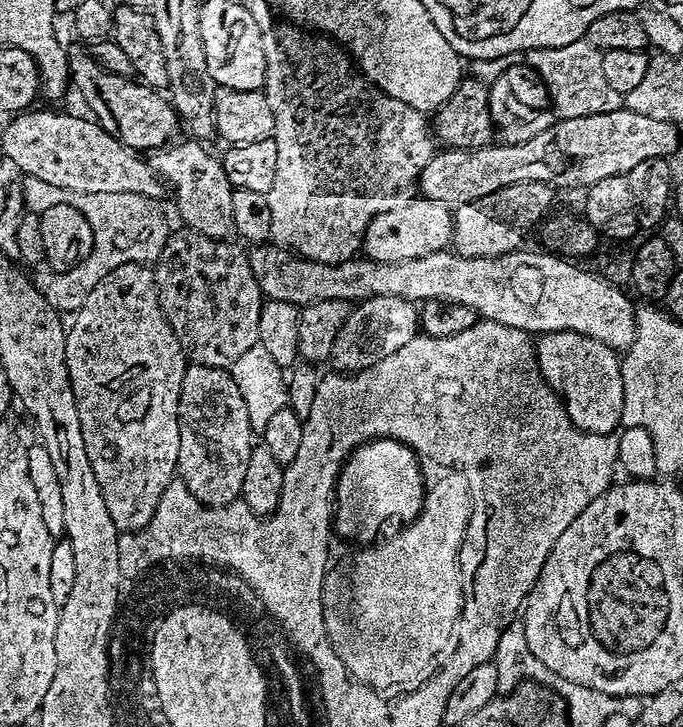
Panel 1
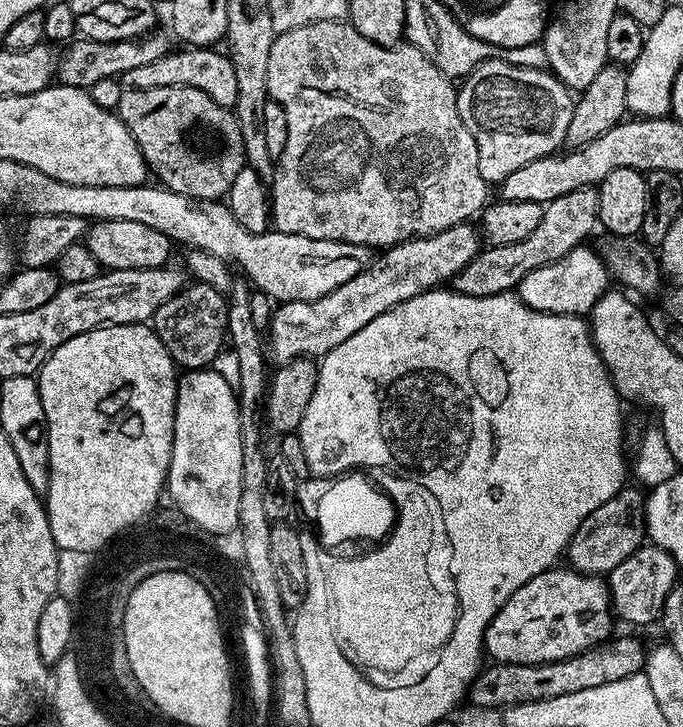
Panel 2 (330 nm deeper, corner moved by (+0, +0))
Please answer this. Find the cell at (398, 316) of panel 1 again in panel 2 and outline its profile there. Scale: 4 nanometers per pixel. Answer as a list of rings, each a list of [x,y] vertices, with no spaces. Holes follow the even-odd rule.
[[[595,187],[582,190],[570,190],[570,194],[562,194],[562,198],[554,198],[544,205],[542,222],[522,242],[510,242],[510,246],[481,247],[472,261],[450,281],[453,292],[461,292],[474,298],[486,298],[503,292],[511,293],[519,289],[522,278],[530,274],[530,270],[538,270],[538,266],[546,266],[550,262],[558,262],[570,250],[581,247],[592,231],[597,231],[600,223],[598,214],[598,191]]]

